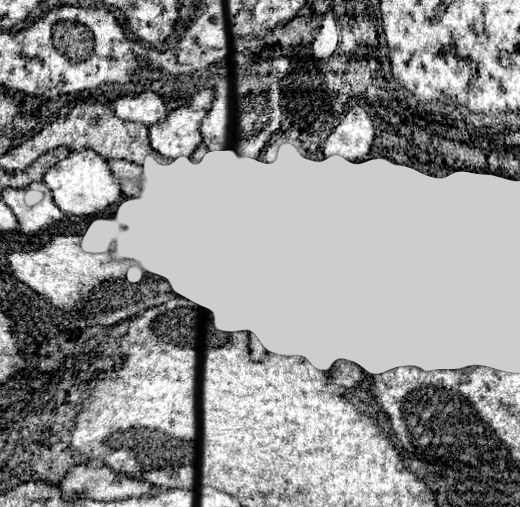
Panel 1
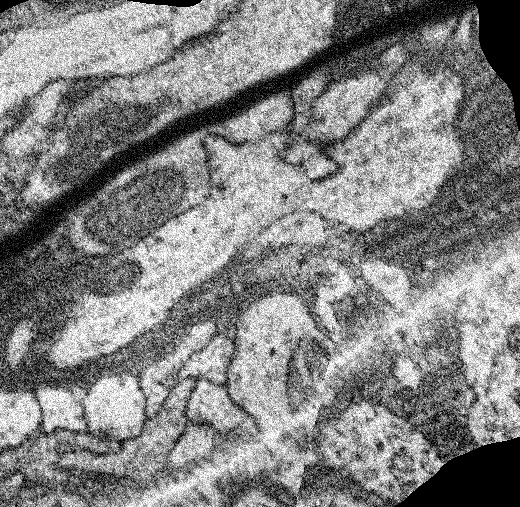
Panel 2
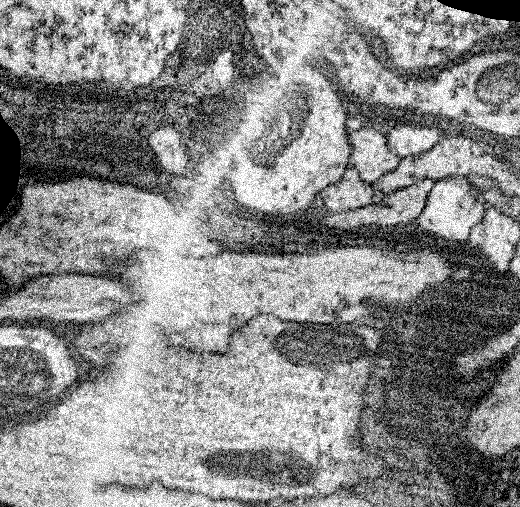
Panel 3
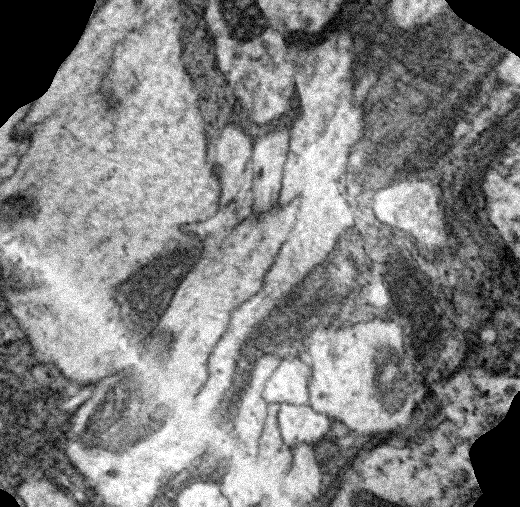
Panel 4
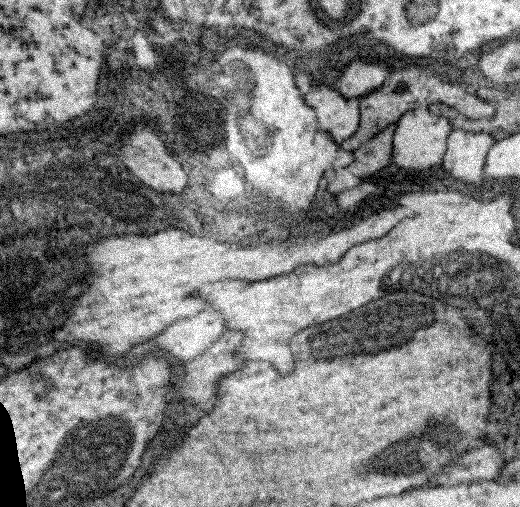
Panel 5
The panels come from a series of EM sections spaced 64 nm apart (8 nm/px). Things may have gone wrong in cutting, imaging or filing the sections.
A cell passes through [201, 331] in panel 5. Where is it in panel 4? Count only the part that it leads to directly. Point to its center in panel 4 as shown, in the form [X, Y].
[268, 160]

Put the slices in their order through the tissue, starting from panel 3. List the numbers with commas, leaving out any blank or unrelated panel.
3, 2, 1, 5, 4

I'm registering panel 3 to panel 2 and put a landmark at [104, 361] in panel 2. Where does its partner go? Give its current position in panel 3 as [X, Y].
[438, 247]

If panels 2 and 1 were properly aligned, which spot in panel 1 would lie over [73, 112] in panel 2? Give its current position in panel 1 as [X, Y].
[159, 474]

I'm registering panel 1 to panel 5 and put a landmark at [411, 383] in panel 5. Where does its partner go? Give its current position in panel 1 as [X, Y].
[155, 386]

